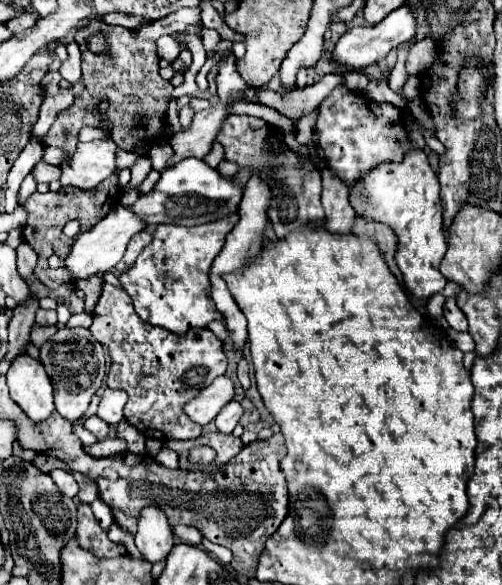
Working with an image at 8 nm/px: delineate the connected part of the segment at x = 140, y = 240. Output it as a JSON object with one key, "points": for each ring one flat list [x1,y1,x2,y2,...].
{"points":[[143,231,143,233,137,233,135,237,131,237,123,259,121,259,119,265,115,267,117,273,123,273,125,269,133,267,133,263,135,263,135,259,137,259,137,255,141,253,141,249,143,249,145,245,149,245,149,243,151,243,151,233,149,233,149,231]]}

